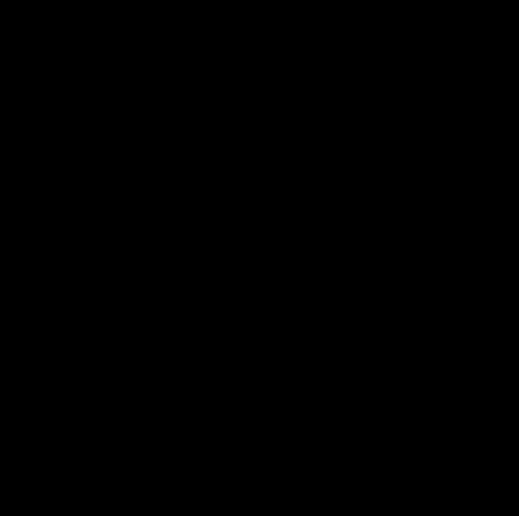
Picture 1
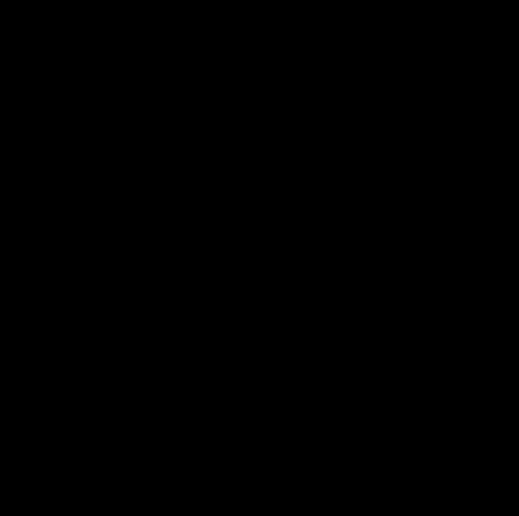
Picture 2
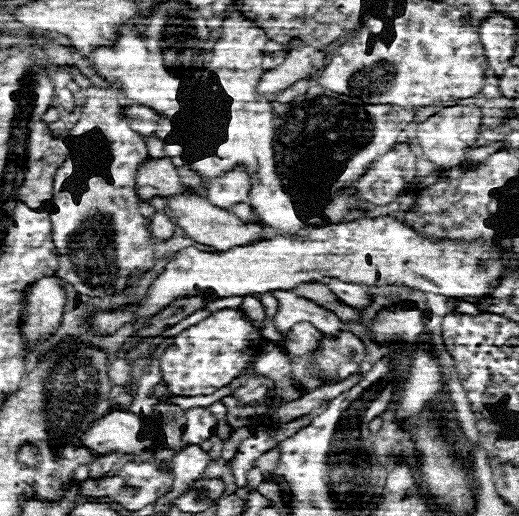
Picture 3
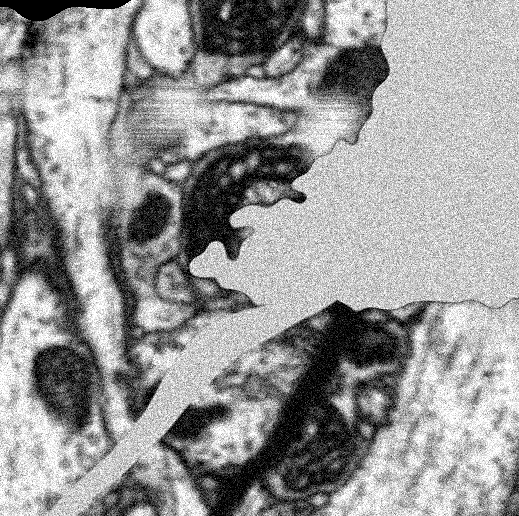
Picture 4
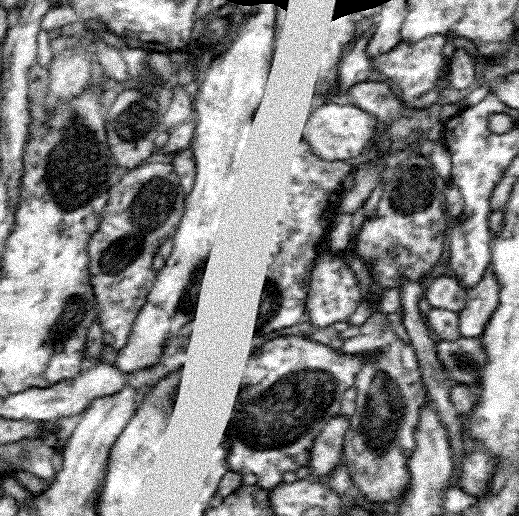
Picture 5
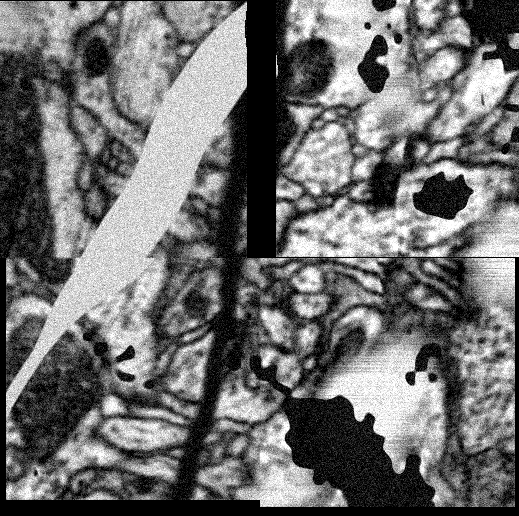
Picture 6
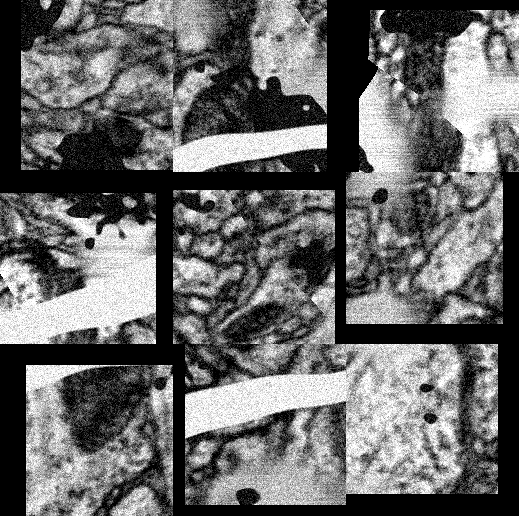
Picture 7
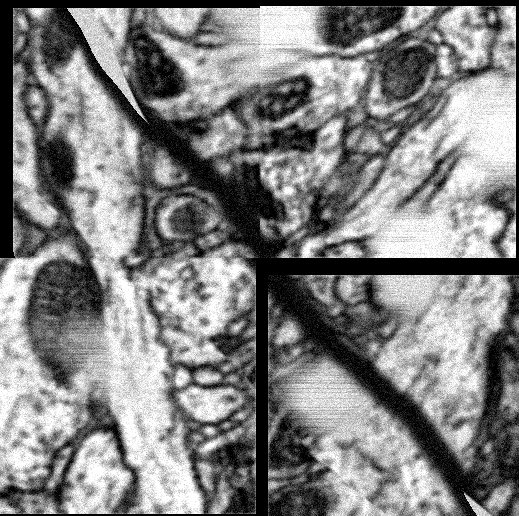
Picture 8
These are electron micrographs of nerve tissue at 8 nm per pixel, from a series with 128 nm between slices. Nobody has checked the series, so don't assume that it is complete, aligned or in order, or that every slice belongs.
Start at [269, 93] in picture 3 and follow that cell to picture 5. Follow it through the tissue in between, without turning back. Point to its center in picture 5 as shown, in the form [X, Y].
[377, 98]

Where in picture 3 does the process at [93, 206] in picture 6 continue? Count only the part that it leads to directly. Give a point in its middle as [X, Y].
[162, 229]

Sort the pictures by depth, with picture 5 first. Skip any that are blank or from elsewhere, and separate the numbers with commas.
5, 4, 8, 7, 6, 3

